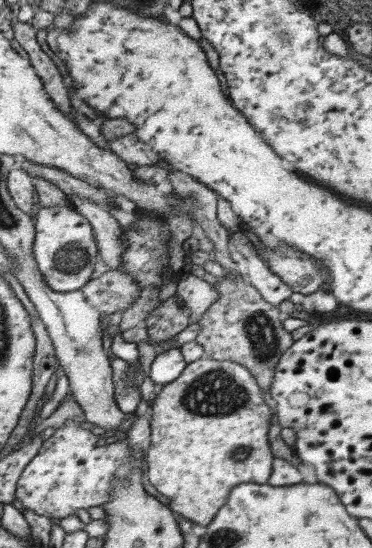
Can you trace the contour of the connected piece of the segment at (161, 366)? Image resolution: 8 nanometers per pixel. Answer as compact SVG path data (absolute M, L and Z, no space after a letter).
M174 346L158 352L150 364L148 378L160 388L173 382L186 366L179 349Z

